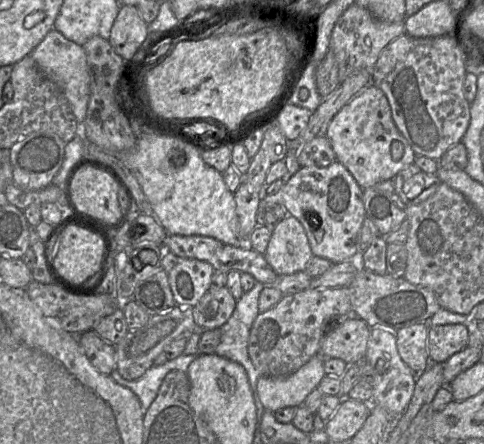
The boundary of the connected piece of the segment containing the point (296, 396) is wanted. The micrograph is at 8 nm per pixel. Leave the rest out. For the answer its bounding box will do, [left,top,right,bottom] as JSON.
[257,353,326,410]

